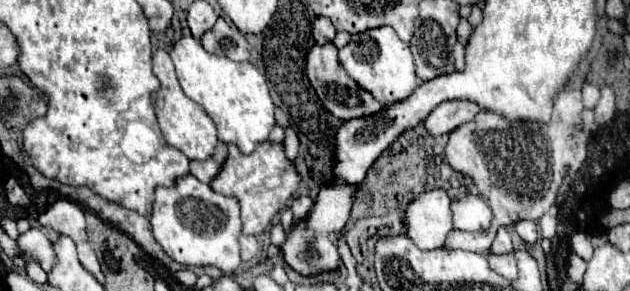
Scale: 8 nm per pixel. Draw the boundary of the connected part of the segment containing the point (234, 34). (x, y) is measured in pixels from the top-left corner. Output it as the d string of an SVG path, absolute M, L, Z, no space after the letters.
M222 17L210 31L202 35L202 45L206 51L214 55L228 55L230 59L236 61L248 61L250 57L250 45L244 33Z

